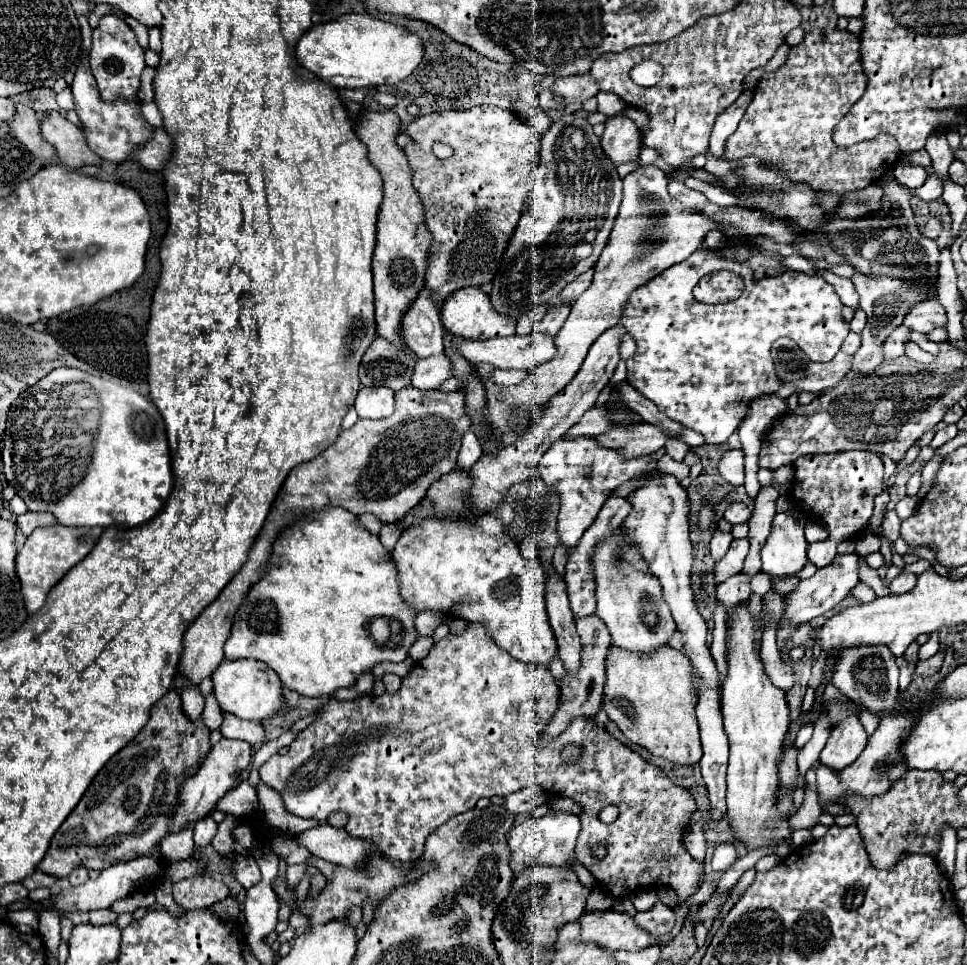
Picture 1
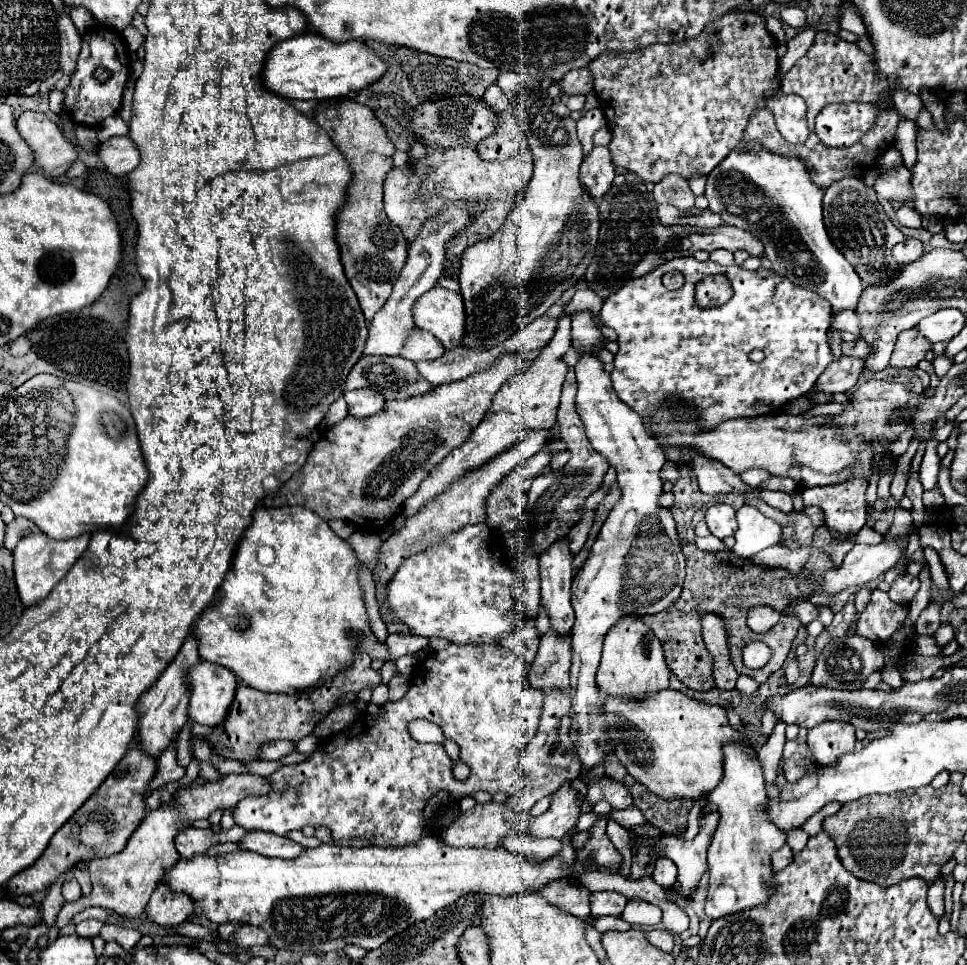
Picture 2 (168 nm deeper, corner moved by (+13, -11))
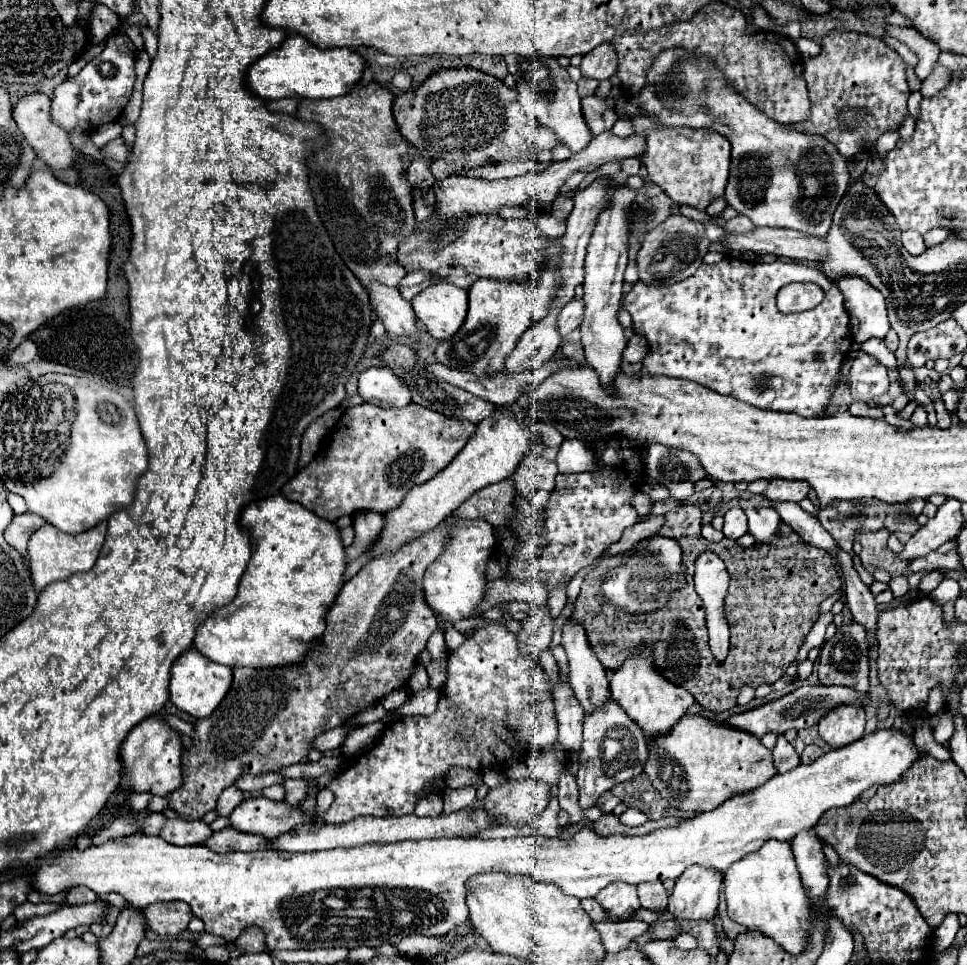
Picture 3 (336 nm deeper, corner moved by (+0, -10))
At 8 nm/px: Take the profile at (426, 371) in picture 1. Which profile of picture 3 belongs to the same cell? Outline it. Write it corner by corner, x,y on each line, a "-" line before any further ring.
569,300
565,308
561,308
561,316
557,316
557,332
561,332
561,338
567,338
583,320
583,302
581,300

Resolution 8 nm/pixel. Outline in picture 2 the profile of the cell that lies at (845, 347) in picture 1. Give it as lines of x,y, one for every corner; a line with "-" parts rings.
856,339
852,343
842,343
842,353
850,355
850,357
866,359
866,355
870,353
870,345
866,341
862,341
862,339

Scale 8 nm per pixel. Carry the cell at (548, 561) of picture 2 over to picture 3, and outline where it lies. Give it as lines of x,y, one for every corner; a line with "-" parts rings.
569,616
561,630
563,648
569,658
569,682
585,712
591,712
609,696
609,682
605,670
595,656
585,628

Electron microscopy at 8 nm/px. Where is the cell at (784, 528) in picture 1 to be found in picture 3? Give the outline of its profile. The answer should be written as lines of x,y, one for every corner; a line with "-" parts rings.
755,506
747,508
749,518
749,534
755,538
755,542
771,542
779,534
781,518
771,506

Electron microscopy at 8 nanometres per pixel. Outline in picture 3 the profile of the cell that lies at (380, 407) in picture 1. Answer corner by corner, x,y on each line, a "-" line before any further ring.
367,368
359,376
359,396
365,402
401,408
411,402
409,388
389,368

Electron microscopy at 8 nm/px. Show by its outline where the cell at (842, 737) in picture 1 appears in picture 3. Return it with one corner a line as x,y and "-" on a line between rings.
859,704
837,706
819,722
819,736
831,746
841,748
865,736
865,710

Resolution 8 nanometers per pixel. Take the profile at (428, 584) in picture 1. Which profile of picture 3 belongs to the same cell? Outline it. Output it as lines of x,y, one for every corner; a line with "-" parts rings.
461,520
453,528
453,538
447,548
423,576
423,596
437,618
455,624
457,620
471,618
479,610
487,590
487,564
495,552
495,546
495,530
485,520

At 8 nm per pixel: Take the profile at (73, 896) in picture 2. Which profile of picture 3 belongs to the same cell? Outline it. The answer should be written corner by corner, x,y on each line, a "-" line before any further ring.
77,886
77,888
71,888
69,892
67,892
67,904
91,904
91,902
97,902
99,900
99,896
93,892
93,890
89,890
89,888
85,888
85,886

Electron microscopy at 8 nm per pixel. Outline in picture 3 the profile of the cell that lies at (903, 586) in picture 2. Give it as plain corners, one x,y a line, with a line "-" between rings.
931,570
931,572
923,574
923,578
921,578
921,582
919,582
919,590
921,590
925,596
929,596
929,594
941,584
941,580
943,580
943,572
941,572
941,570

